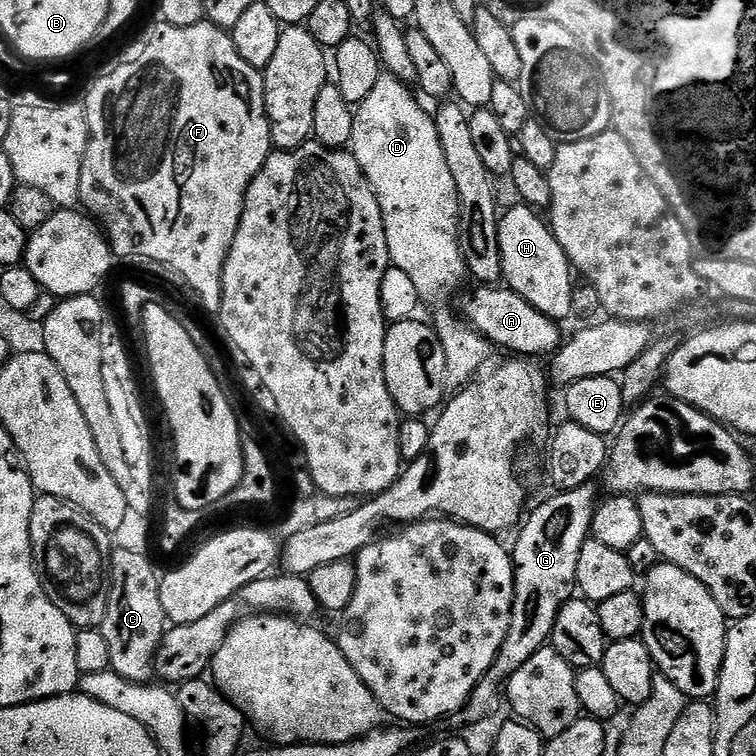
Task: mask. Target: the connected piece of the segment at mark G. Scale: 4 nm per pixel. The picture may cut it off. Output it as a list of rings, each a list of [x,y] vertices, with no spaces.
[[[588,481],[577,488],[556,492],[554,493],[556,495],[546,499],[533,511],[531,509],[525,517],[523,524],[517,531],[517,534],[519,533],[518,538],[511,549],[512,567],[515,569],[515,588],[510,626],[507,628],[506,638],[503,639],[503,644],[490,666],[490,670],[479,680],[478,686],[472,691],[471,698],[454,714],[437,720],[432,726],[433,731],[438,731],[436,733],[456,734],[459,733],[456,732],[458,730],[480,724],[496,715],[500,708],[503,709],[504,685],[509,677],[513,676],[523,663],[528,662],[538,649],[545,647],[545,644],[549,641],[558,610],[565,602],[573,599],[576,592],[578,554],[581,553],[582,546],[590,538],[593,514],[600,496],[595,488],[596,486],[595,483]]]

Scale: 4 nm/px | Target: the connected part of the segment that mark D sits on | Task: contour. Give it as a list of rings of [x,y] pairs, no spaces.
[[[387,74],[381,75],[378,86],[374,86],[374,90],[370,90],[370,95],[355,109],[354,134],[352,135],[350,151],[354,159],[358,162],[358,166],[362,166],[362,170],[366,174],[366,178],[370,182],[374,194],[378,198],[378,206],[382,206],[382,222],[386,226],[386,246],[390,250],[391,267],[402,270],[414,281],[414,287],[418,290],[420,299],[425,305],[444,304],[448,300],[448,292],[454,291],[463,280],[466,280],[464,259],[460,253],[460,207],[458,206],[458,190],[456,189],[454,177],[450,175],[450,166],[446,166],[446,154],[442,154],[442,142],[438,142],[436,121],[430,115],[430,112],[427,112],[412,97],[412,91],[413,89],[409,85],[404,84],[398,78]]]

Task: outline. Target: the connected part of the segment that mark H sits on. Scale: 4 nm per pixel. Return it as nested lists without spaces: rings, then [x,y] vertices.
[[[523,202],[516,205],[500,217],[498,226],[498,246],[502,250],[502,270],[504,271],[503,283],[517,292],[534,310],[542,310],[550,319],[564,322],[564,319],[572,312],[572,276],[574,269],[569,264],[562,246],[558,246],[558,238],[554,238],[552,229],[545,217],[535,208],[528,207]]]

